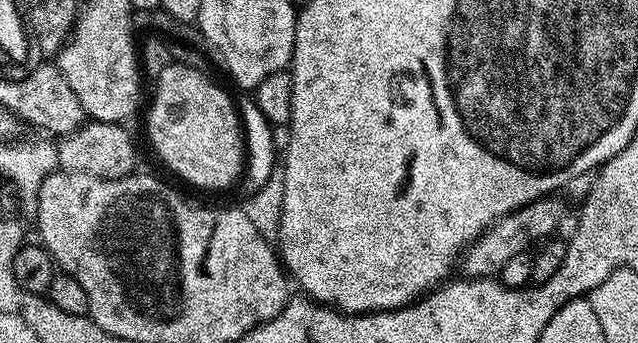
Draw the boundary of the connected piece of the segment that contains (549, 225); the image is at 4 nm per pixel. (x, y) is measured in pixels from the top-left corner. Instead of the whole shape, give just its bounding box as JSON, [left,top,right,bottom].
[461,196,567,278]

